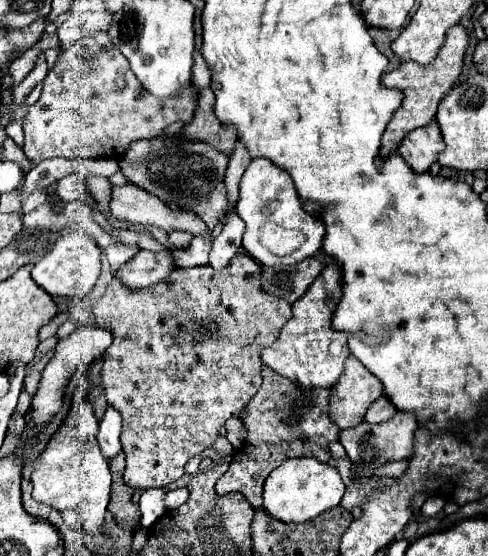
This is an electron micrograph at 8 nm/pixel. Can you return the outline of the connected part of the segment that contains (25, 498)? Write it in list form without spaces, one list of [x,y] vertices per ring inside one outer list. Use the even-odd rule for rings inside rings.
[[[22,480],[22,502],[24,502],[24,508],[28,514],[36,516],[36,518],[46,518],[50,514],[50,506],[46,504],[40,504],[36,502],[32,496],[30,496],[30,480]]]

